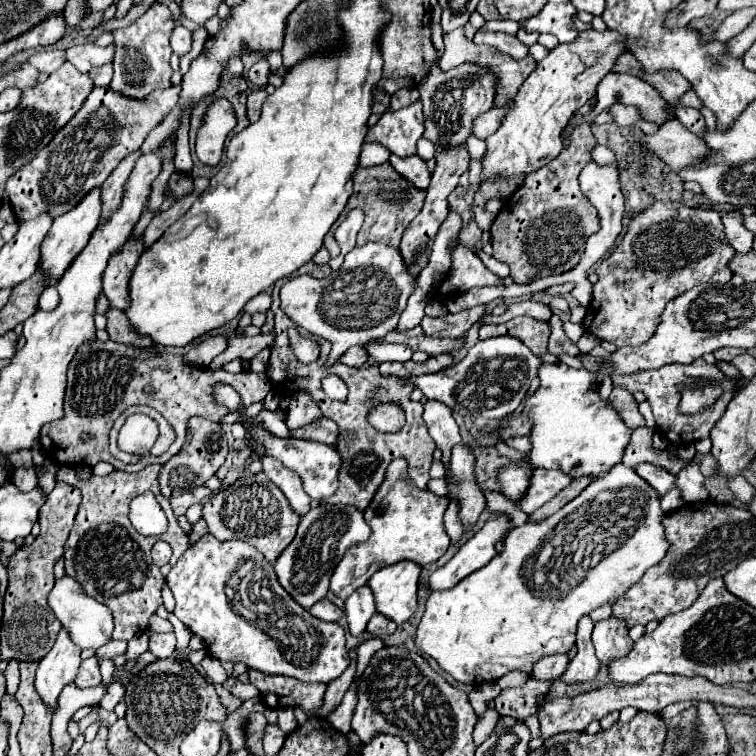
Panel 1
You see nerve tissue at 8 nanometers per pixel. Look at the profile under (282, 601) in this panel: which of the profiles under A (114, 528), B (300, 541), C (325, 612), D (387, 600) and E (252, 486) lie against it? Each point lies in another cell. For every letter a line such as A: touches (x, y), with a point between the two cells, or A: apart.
A: touches (181, 555)
B: touches (286, 590)
C: touches (321, 619)
D: apart
E: touches (242, 540)

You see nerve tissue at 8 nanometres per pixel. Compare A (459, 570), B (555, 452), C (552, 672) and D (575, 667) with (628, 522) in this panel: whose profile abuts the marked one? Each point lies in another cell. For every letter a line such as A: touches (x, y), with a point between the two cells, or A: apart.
A: touches (463, 577)
B: touches (606, 472)
C: touches (545, 656)
D: touches (577, 625)

